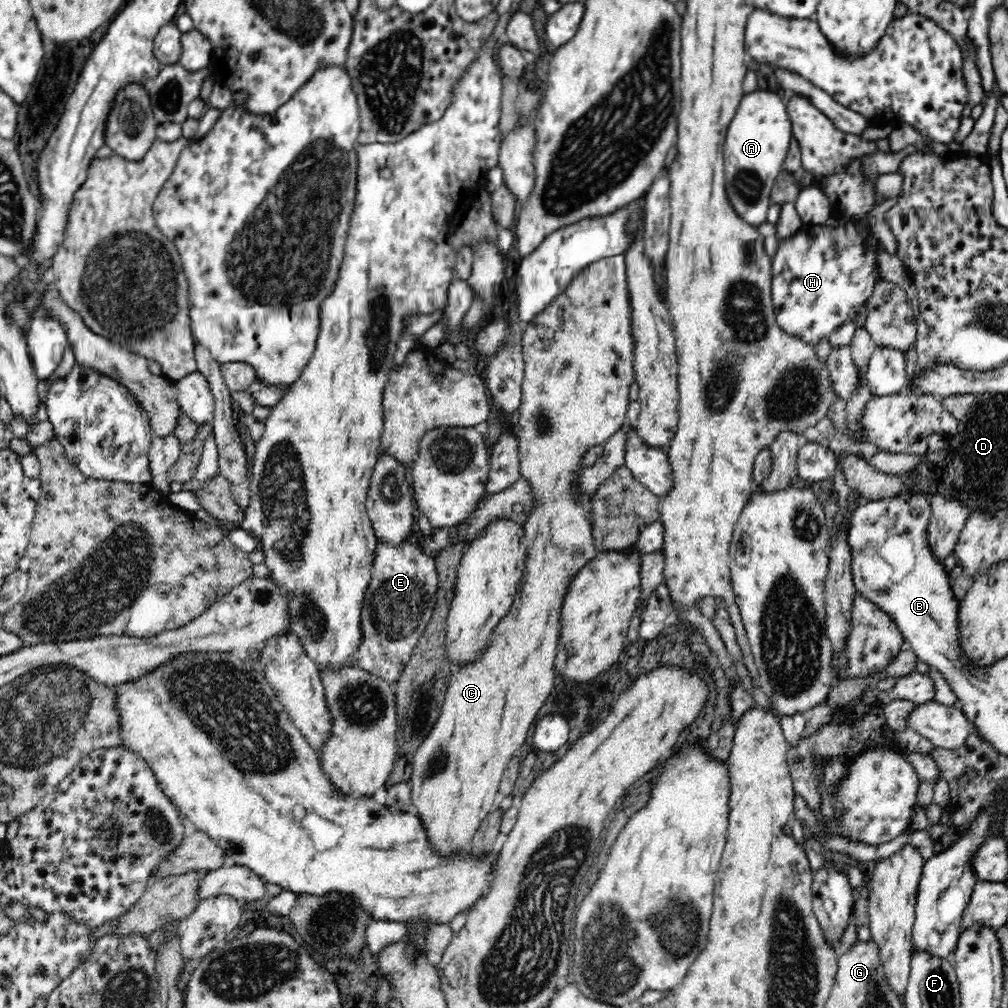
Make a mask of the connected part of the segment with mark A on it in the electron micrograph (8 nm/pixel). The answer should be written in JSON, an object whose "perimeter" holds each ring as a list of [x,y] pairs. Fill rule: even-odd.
{"perimeter":[[[758,90],[743,96],[730,124],[725,143],[725,190],[738,216],[753,227],[766,222],[771,191],[790,148],[792,124],[787,104],[771,91]]]}

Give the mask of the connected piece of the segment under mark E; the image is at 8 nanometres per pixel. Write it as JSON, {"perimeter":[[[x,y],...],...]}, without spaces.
{"perimeter":[[[377,540],[372,580],[365,599],[362,612],[362,644],[355,656],[356,667],[383,678],[392,683],[400,678],[400,673],[406,667],[414,653],[418,639],[424,633],[436,608],[436,590],[438,590],[436,567],[430,555],[419,546],[402,544],[399,548],[390,548]]]}

